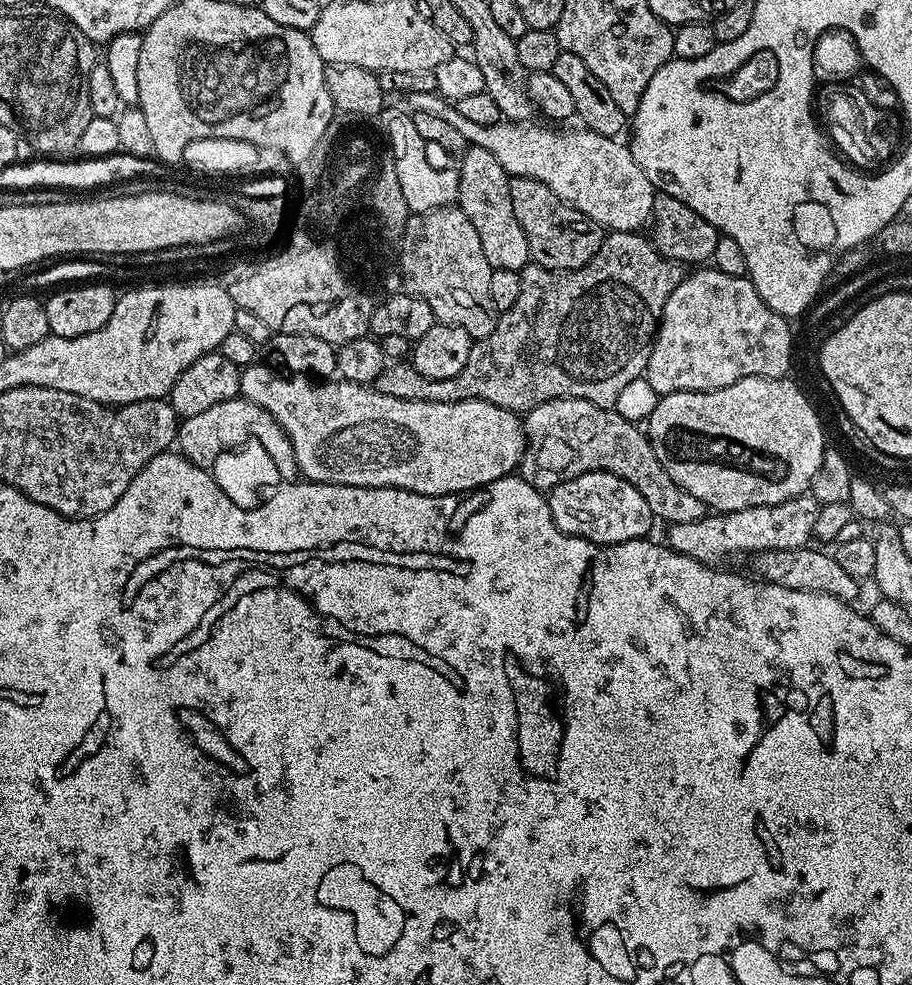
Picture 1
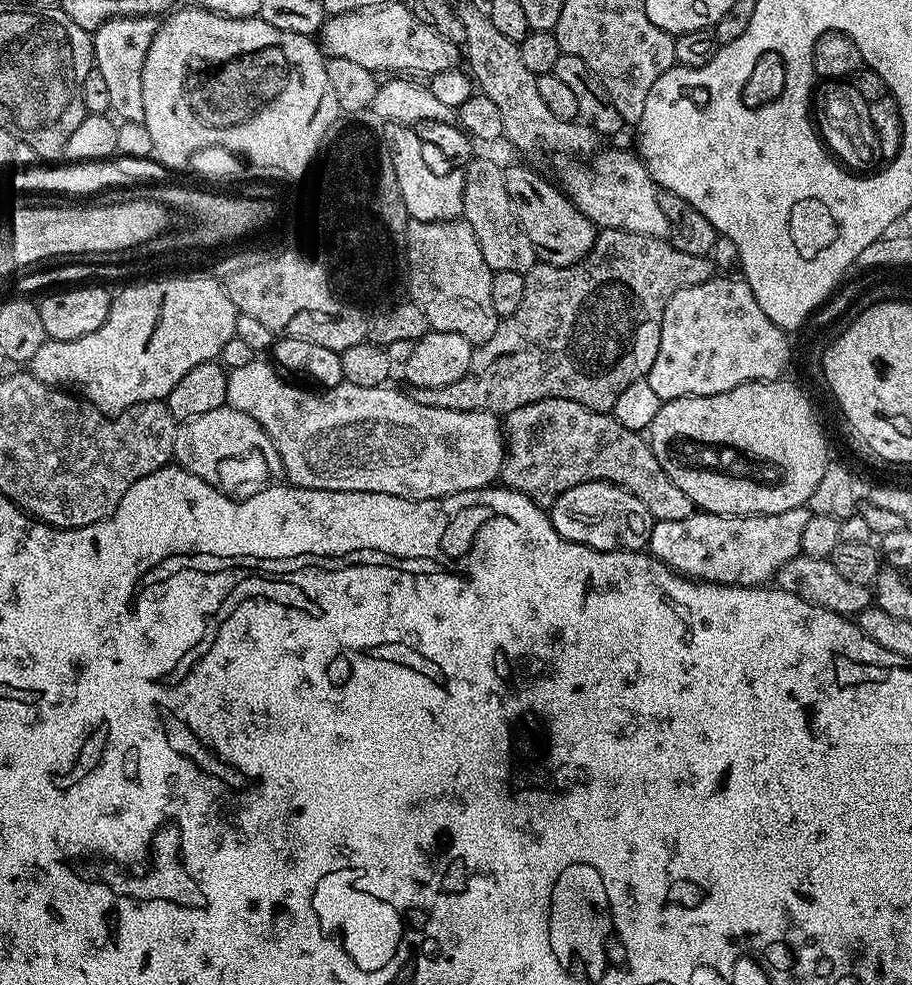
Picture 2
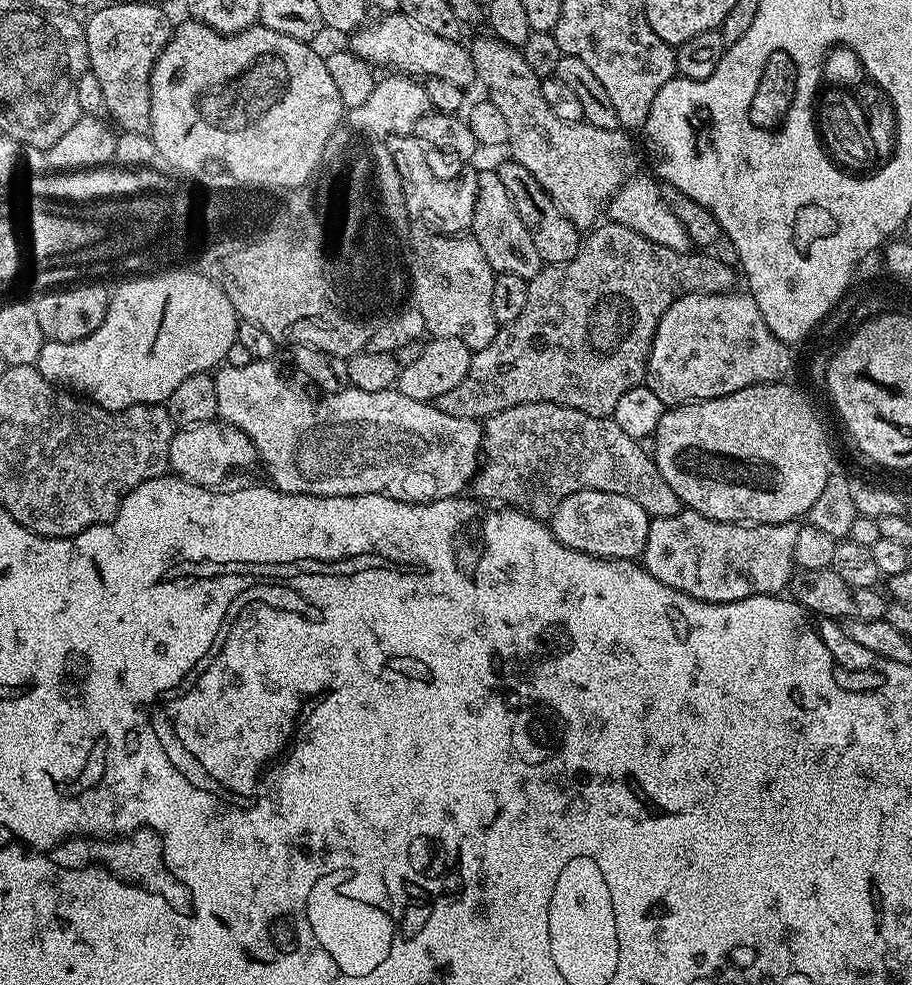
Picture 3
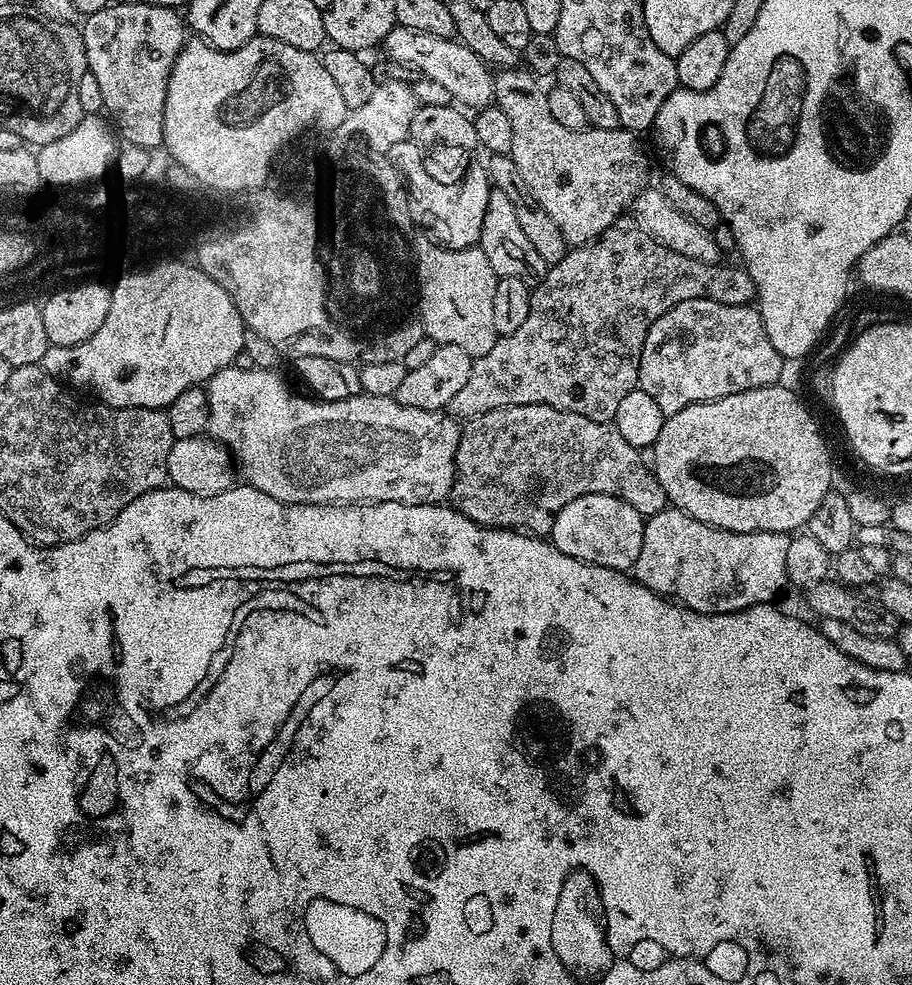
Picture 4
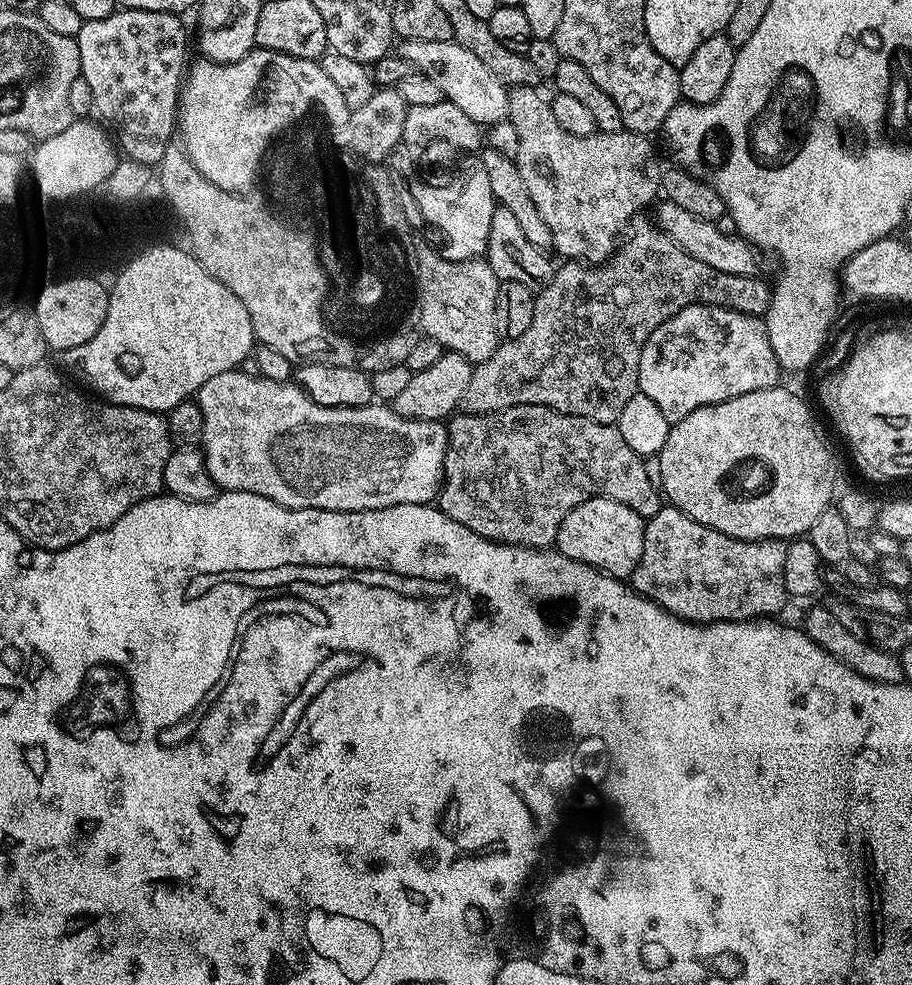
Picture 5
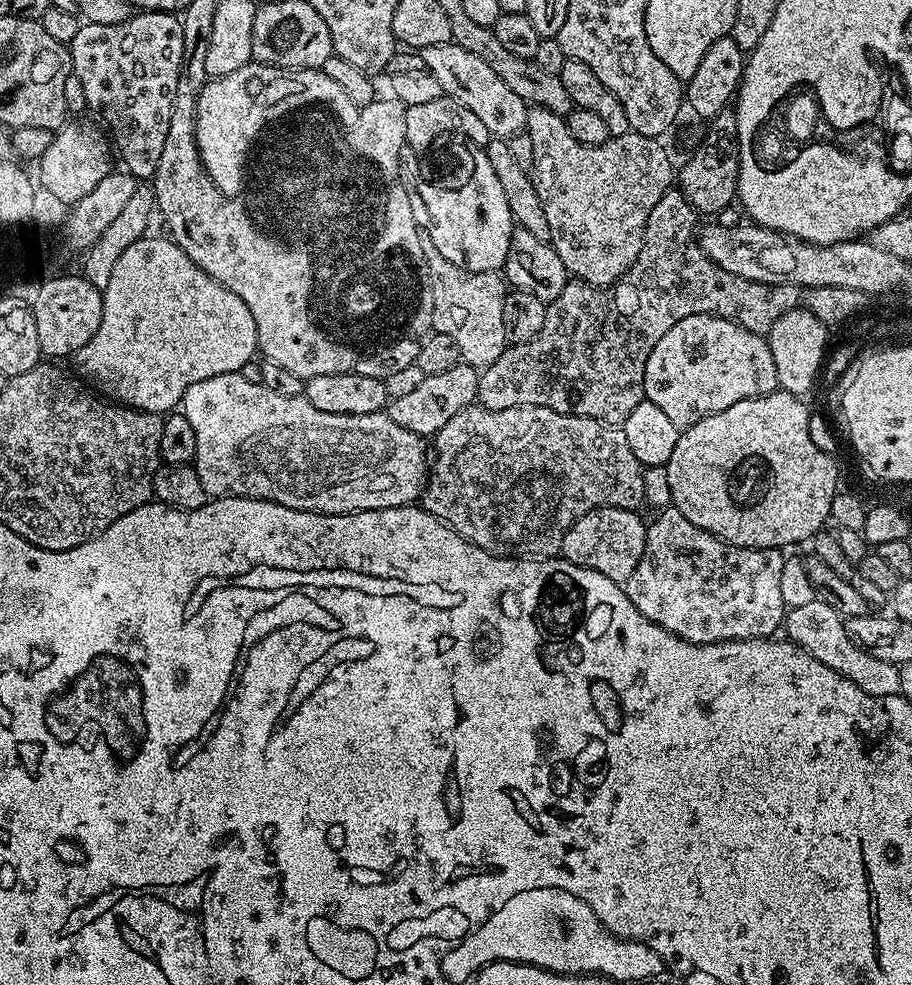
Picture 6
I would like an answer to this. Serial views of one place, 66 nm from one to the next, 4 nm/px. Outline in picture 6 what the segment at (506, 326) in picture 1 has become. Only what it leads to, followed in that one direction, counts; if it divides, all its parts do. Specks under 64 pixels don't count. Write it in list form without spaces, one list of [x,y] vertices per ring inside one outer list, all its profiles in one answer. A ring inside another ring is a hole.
[[[669,190],[660,199],[658,206],[654,206],[654,210],[650,210],[650,218],[648,219],[647,226],[644,228],[642,250],[635,262],[628,267],[626,275],[620,277],[616,283],[607,286],[593,286],[585,284],[582,280],[573,279],[564,287],[562,294],[558,294],[558,298],[547,301],[544,309],[542,330],[538,330],[538,334],[534,334],[534,338],[530,338],[526,342],[513,344],[505,348],[502,355],[498,358],[498,362],[494,362],[489,368],[483,369],[480,372],[478,394],[476,395],[478,404],[490,410],[506,410],[507,407],[526,407],[528,405],[549,407],[551,410],[557,411],[560,415],[589,416],[592,419],[598,419],[610,425],[620,426],[623,425],[624,420],[630,414],[630,410],[634,410],[634,406],[638,406],[640,401],[644,399],[646,358],[650,354],[650,350],[658,342],[658,338],[662,338],[662,334],[666,334],[666,330],[670,330],[670,326],[674,326],[674,322],[682,322],[682,318],[693,316],[694,314],[711,312],[727,320],[736,321],[737,324],[740,324],[746,330],[766,334],[772,329],[774,322],[778,322],[778,318],[782,318],[782,314],[786,314],[790,309],[797,307],[801,303],[800,295],[802,295],[802,292],[797,285],[750,282],[746,278],[738,278],[738,274],[730,274],[726,270],[722,270],[722,266],[714,263],[700,249],[696,219],[698,219],[698,213],[695,208],[690,206],[690,202],[686,202],[684,195],[679,190]]]

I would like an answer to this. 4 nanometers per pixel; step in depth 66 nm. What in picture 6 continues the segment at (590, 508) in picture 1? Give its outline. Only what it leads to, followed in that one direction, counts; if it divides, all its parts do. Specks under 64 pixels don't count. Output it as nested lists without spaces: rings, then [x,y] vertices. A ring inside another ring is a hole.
[[[594,508],[583,514],[576,522],[565,530],[560,552],[563,559],[590,570],[598,570],[598,574],[606,574],[606,578],[623,582],[634,574],[634,566],[638,566],[638,558],[642,558],[642,550],[646,546],[648,533],[645,521],[640,521],[641,513],[630,509]]]

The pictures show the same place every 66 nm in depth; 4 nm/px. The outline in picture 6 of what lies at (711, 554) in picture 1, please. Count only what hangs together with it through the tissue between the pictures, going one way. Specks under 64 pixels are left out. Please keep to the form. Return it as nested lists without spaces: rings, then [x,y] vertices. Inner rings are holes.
[[[671,506],[665,507],[659,514],[661,516],[653,524],[647,525],[646,546],[642,550],[642,558],[638,558],[638,566],[634,566],[634,574],[630,574],[630,578],[622,584],[630,602],[634,602],[634,606],[638,606],[638,610],[646,614],[646,618],[650,618],[652,622],[662,626],[673,636],[687,641],[688,644],[716,644],[719,640],[762,640],[775,637],[781,631],[786,615],[782,602],[782,566],[786,559],[785,553],[779,548],[743,548],[728,544],[714,534],[694,526],[694,522],[690,522],[677,508]]]

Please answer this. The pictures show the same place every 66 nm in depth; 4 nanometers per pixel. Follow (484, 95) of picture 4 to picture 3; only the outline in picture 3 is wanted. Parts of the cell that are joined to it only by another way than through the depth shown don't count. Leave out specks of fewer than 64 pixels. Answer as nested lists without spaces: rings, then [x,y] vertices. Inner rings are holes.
[[[385,14],[375,22],[357,28],[351,33],[350,40],[350,51],[373,66],[389,64],[392,67],[389,69],[416,78],[446,78],[446,82],[454,82],[454,86],[462,89],[467,89],[468,83],[476,80],[472,53],[465,45],[463,48],[463,43],[438,38],[438,34],[430,34],[426,26],[418,26],[418,22],[399,14]]]

